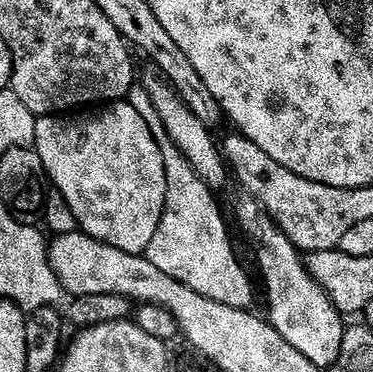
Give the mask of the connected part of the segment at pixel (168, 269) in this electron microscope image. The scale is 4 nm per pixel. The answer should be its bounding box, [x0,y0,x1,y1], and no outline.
[145,168,255,310]

